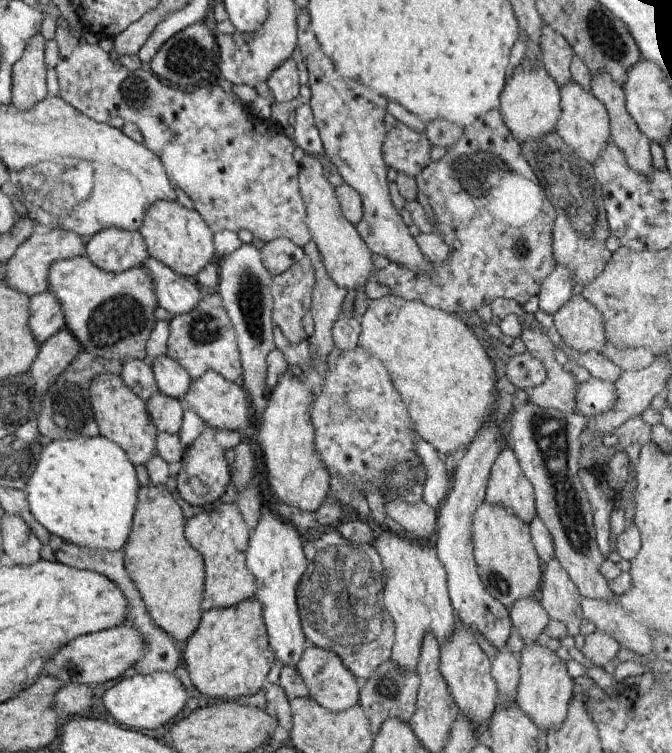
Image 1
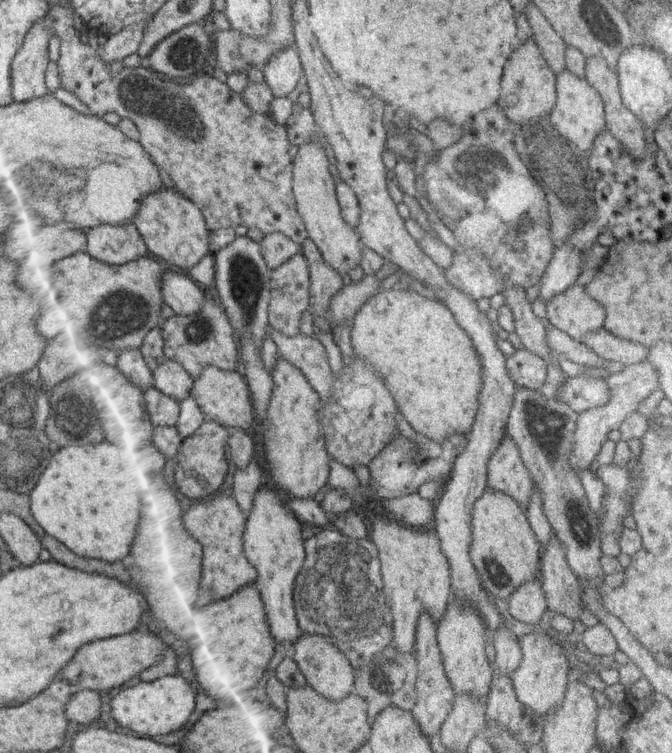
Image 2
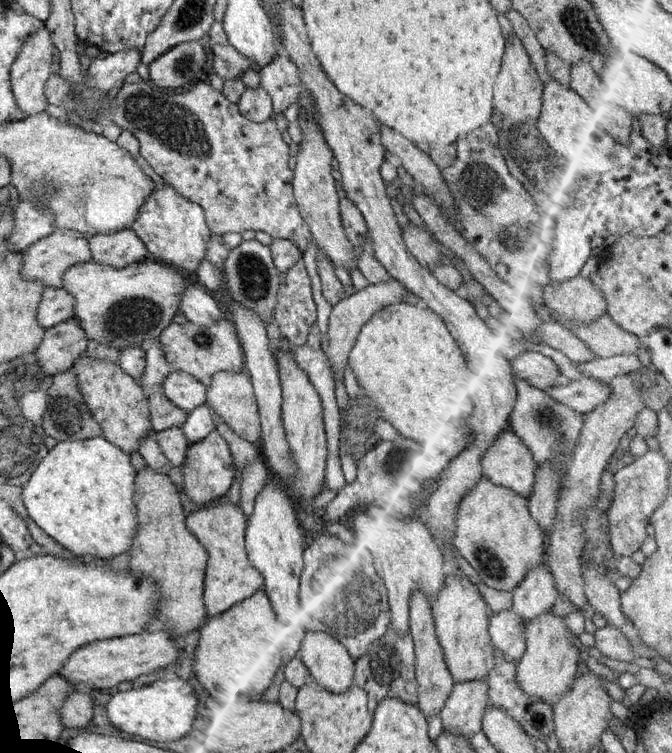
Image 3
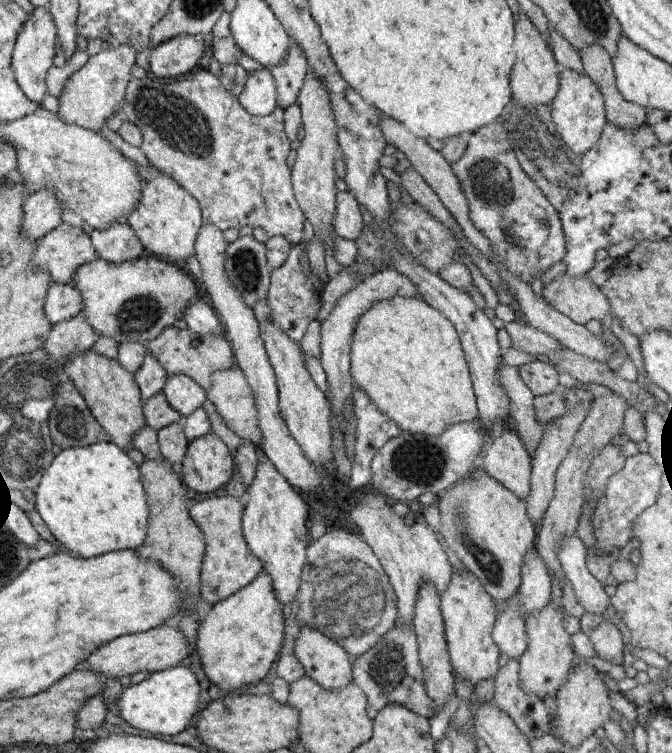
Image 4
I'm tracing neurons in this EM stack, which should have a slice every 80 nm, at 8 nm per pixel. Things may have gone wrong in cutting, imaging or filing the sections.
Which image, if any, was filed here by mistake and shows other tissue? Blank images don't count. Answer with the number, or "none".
none

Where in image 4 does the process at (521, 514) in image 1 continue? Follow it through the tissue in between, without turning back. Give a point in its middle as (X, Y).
(506, 458)

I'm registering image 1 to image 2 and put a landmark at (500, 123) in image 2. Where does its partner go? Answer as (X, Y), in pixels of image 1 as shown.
(502, 128)

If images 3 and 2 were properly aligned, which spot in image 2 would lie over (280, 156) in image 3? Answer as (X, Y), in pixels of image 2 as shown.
(279, 145)

